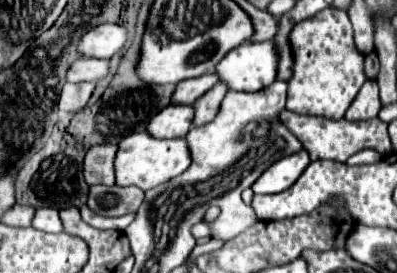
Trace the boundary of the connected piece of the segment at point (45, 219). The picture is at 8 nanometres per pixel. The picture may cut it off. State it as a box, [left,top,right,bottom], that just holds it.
[32,207,62,233]

